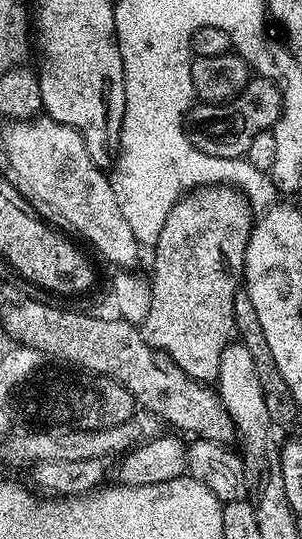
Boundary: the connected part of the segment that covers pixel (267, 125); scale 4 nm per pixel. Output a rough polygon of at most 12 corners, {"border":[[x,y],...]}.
{"border":[[255,76],[233,100],[192,105],[187,139],[239,160],[278,127],[277,84]]}

